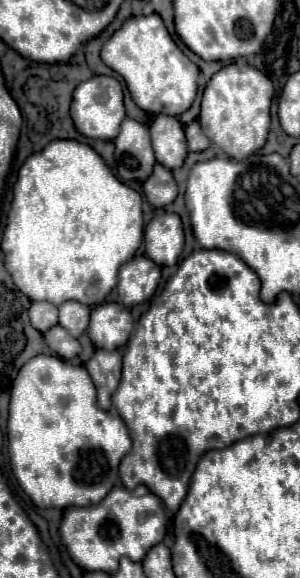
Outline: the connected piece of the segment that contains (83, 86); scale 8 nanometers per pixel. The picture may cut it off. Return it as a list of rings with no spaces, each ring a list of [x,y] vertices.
[[[94,75],[92,79],[80,83],[72,95],[70,117],[74,119],[74,125],[82,135],[96,139],[114,139],[116,133],[120,131],[122,119],[126,117],[120,83],[114,77],[106,77],[106,75]]]

